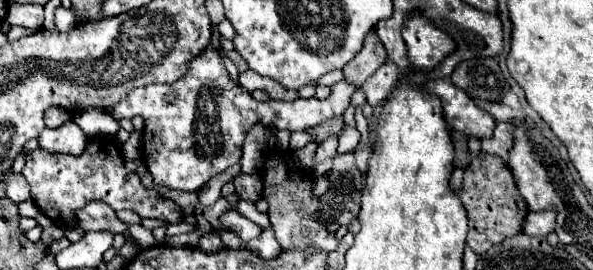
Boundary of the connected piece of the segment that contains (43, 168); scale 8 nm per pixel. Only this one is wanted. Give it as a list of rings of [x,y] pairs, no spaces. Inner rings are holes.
[[[109,135],[91,137],[81,155],[47,153],[43,149],[35,149],[27,155],[23,175],[31,187],[31,199],[35,205],[61,225],[75,225],[73,215],[93,199],[107,203],[113,211],[129,209],[139,217],[161,219],[165,223],[179,223],[183,219],[183,211],[175,201],[147,189],[137,173],[125,169],[125,159],[119,153],[117,139]]]

